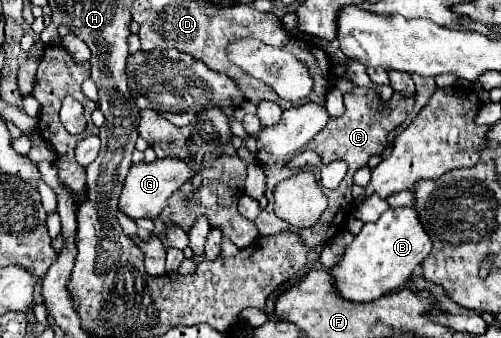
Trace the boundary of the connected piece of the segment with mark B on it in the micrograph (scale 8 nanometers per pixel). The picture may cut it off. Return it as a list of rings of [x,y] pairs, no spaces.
[[[388,208],[378,218],[378,222],[362,226],[362,230],[354,236],[352,244],[346,246],[342,260],[330,270],[330,274],[334,276],[336,290],[342,294],[342,298],[354,302],[368,302],[408,282],[414,268],[430,254],[430,250],[430,236],[418,222],[418,214],[414,214],[414,208]]]

